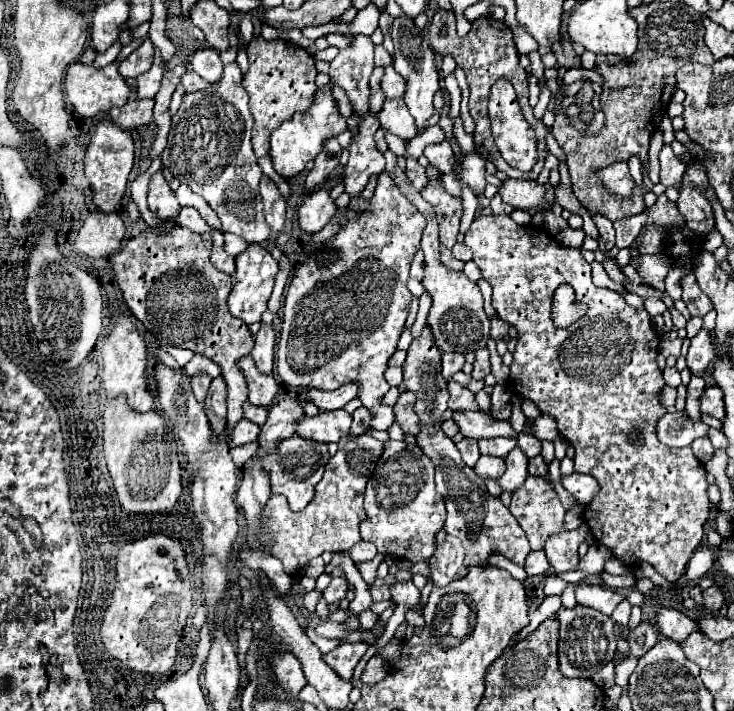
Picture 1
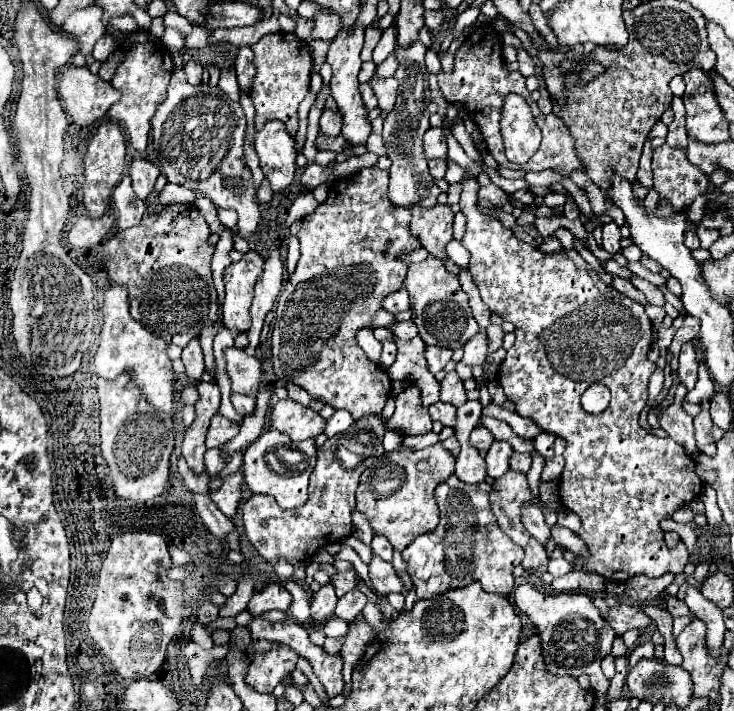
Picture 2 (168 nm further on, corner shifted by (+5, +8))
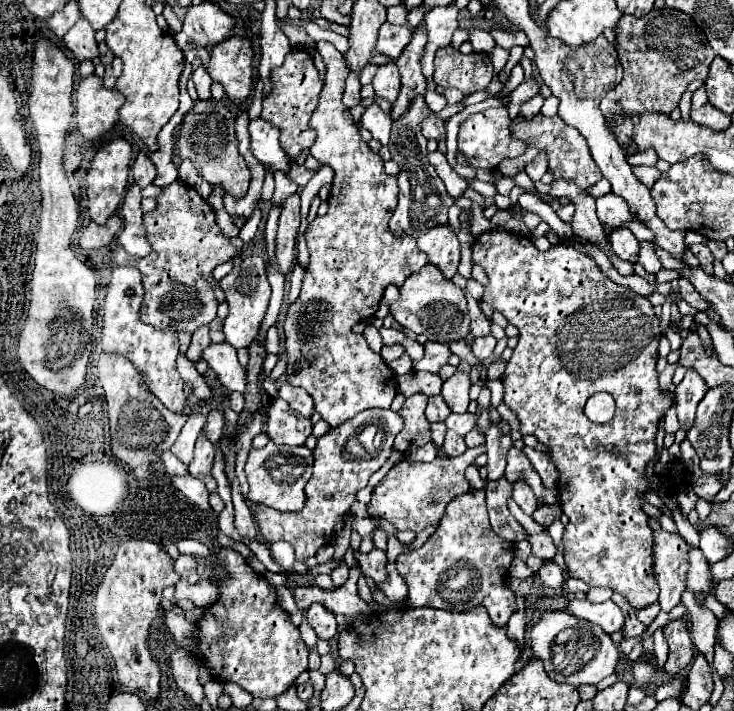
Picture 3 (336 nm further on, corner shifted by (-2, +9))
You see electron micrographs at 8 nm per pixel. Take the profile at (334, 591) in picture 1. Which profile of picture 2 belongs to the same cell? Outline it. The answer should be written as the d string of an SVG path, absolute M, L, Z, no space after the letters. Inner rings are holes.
M327 582L327 584L323 584L321 590L313 596L313 602L311 602L311 618L317 620L317 622L327 620L327 618L333 614L335 604L337 604L335 586L333 586L331 582Z

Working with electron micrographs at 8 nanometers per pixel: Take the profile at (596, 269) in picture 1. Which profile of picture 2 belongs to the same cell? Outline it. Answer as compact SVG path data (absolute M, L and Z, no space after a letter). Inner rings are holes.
M560 228L552 234L552 237L557 238L564 249L574 249L574 235L569 230Z

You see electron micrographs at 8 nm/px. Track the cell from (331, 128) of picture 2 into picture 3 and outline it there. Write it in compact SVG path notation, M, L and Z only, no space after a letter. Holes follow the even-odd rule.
M348 75L348 79L346 79L346 89L344 89L344 95L342 95L342 103L346 105L346 109L350 109L350 107L354 107L354 105L358 105L360 101L362 101L362 97L360 97L360 79L358 79L358 75Z

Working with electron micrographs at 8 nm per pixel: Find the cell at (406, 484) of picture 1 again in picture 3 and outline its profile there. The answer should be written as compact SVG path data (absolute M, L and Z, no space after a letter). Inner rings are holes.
M485 444L476 449L466 449L464 455L460 457L450 457L450 459L434 459L430 463L414 463L414 461L400 461L396 467L388 471L388 475L382 479L380 485L372 491L372 501L368 503L368 513L370 515L380 515L384 521L392 523L398 531L416 531L420 533L422 529L430 525L438 525L448 501L454 495L462 495L468 491L468 481L464 477L466 467L474 461L476 455L486 453Z

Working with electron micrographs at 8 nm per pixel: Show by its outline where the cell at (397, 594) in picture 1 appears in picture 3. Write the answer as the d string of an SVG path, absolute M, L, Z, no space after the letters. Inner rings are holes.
M372 549L370 553L361 553L359 550L354 551L358 560L360 569L366 577L370 577L374 583L386 581L386 553L380 549Z

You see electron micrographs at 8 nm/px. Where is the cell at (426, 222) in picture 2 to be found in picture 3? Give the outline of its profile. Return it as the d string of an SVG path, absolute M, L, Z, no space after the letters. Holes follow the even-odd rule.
M448 225L432 227L426 235L420 235L418 247L428 255L428 263L436 265L444 277L452 279L460 261L460 243Z

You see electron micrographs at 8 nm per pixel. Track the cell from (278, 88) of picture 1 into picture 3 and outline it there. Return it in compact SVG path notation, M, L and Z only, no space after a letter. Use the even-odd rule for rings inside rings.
M292 49L286 57L286 63L272 71L272 85L272 93L264 99L262 119L280 129L280 145L284 147L284 151L288 151L290 159L296 159L304 149L310 149L312 139L316 139L316 133L308 127L308 119L312 117L312 111L316 111L316 103L324 83L312 63L310 53L304 49Z

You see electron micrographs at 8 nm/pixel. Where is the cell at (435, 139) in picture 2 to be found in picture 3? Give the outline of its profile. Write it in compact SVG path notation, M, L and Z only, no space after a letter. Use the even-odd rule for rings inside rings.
M428 115L424 121L420 121L420 129L422 135L426 139L446 139L446 131L444 131L444 121L438 115Z

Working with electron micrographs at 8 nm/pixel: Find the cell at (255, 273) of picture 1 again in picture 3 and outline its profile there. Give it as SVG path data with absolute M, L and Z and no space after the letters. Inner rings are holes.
M258 255L246 257L240 267L234 267L226 277L222 277L220 287L226 293L226 303L228 303L228 315L224 321L226 343L230 343L234 349L248 347L252 343L252 339L258 335L260 323L266 315L266 307L270 301L270 285L266 279L266 263Z

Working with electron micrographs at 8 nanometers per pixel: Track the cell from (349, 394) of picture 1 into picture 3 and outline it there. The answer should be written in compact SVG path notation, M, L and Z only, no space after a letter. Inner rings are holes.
M282 383L280 389L278 389L278 395L280 395L294 411L298 411L300 415L304 415L304 417L308 417L308 419L314 415L314 403L312 403L310 395L308 395L304 389L292 387L290 383Z

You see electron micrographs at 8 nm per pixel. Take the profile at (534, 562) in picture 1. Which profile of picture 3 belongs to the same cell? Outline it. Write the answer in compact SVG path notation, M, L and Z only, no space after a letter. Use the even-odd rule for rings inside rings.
M546 531L532 535L530 545L532 545L532 553L540 559L554 559L554 555L556 555L556 545L552 543L552 539Z

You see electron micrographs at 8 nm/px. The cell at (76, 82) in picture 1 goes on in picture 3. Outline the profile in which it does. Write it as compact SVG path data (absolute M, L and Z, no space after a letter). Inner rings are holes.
M90 75L78 83L74 99L76 129L88 141L102 137L118 123L118 109L124 103L120 91L108 91L96 75Z

